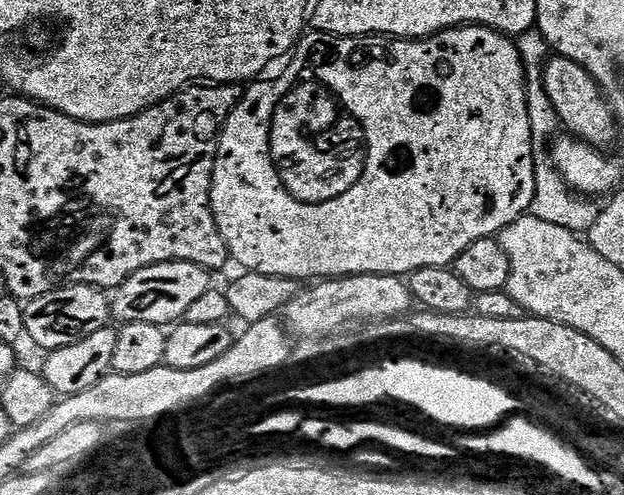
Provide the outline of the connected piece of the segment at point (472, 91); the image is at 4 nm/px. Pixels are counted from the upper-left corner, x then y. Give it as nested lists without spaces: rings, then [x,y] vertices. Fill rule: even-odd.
[[[464,25],[451,27],[447,31],[438,31],[428,39],[396,39],[394,37],[338,37],[322,33],[307,33],[299,40],[293,60],[301,70],[311,70],[316,80],[322,83],[342,108],[363,127],[367,164],[353,189],[333,197],[333,201],[324,203],[303,203],[294,199],[285,189],[271,160],[271,122],[283,93],[296,84],[296,78],[267,79],[260,78],[244,90],[235,108],[229,113],[223,131],[219,134],[219,151],[215,155],[215,168],[211,174],[211,212],[217,221],[217,229],[227,246],[227,254],[241,261],[248,271],[289,277],[300,281],[326,281],[348,275],[394,275],[409,277],[417,269],[426,267],[451,267],[455,259],[473,241],[498,236],[510,223],[528,214],[534,197],[535,151],[530,131],[529,109],[526,105],[526,73],[523,71],[522,57],[516,44],[508,36],[491,27]]]

